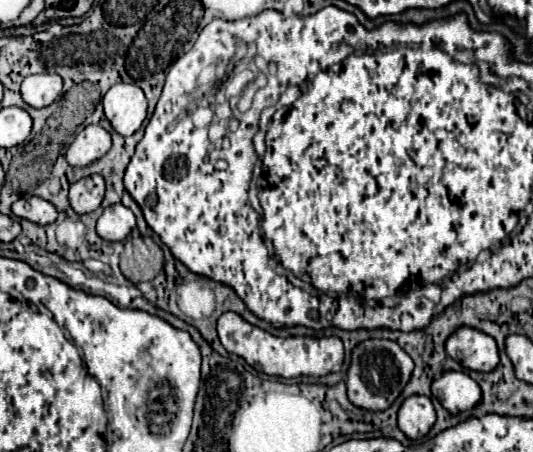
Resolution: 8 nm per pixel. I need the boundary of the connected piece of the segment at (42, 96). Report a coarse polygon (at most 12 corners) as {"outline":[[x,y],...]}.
{"outline":[[30,75],[20,93],[34,109],[48,107],[62,93],[62,77]]}

